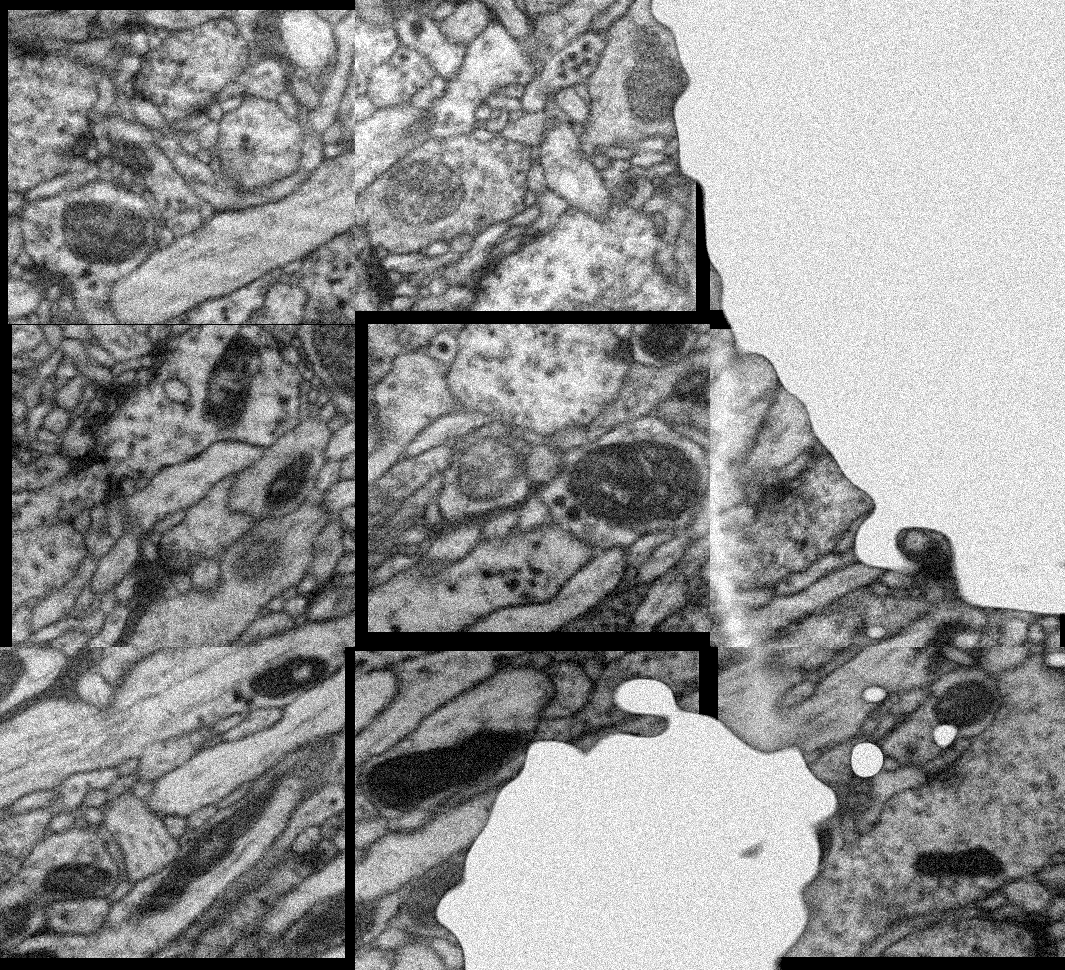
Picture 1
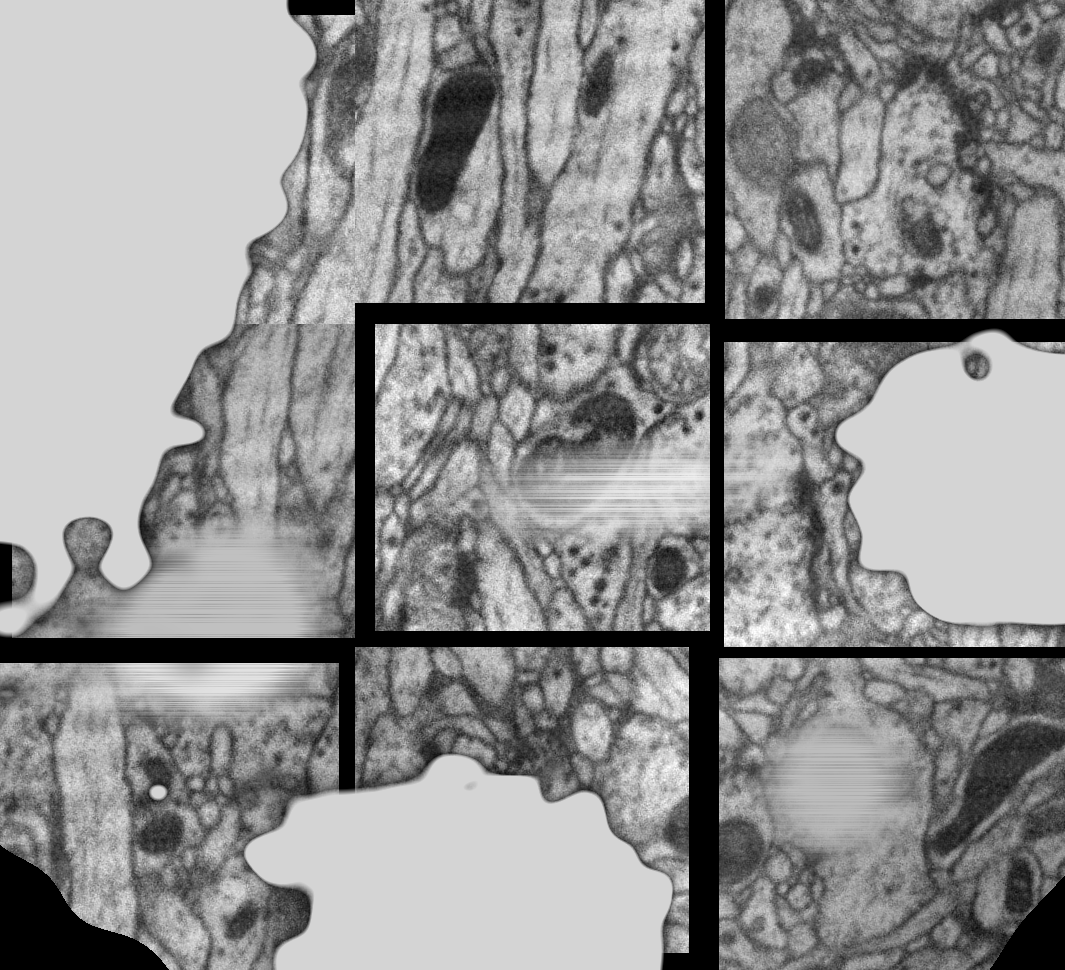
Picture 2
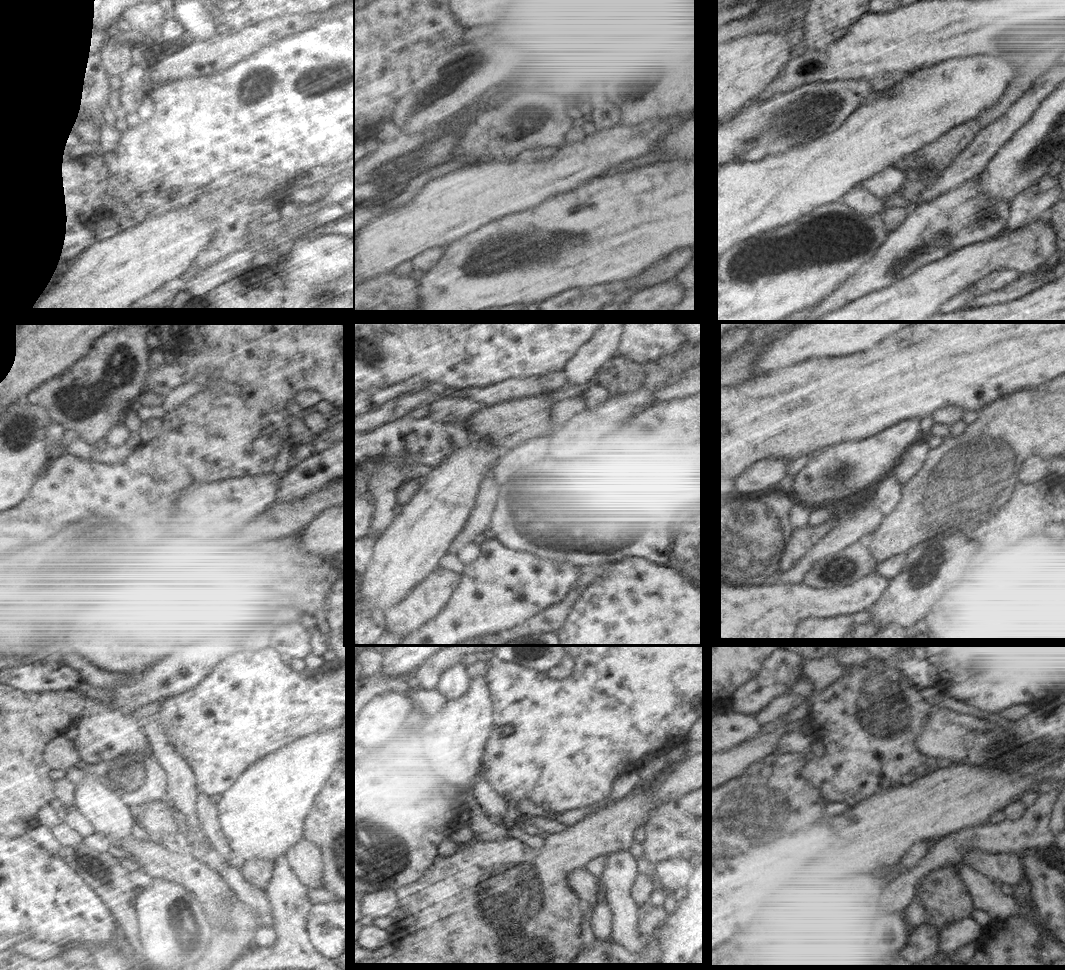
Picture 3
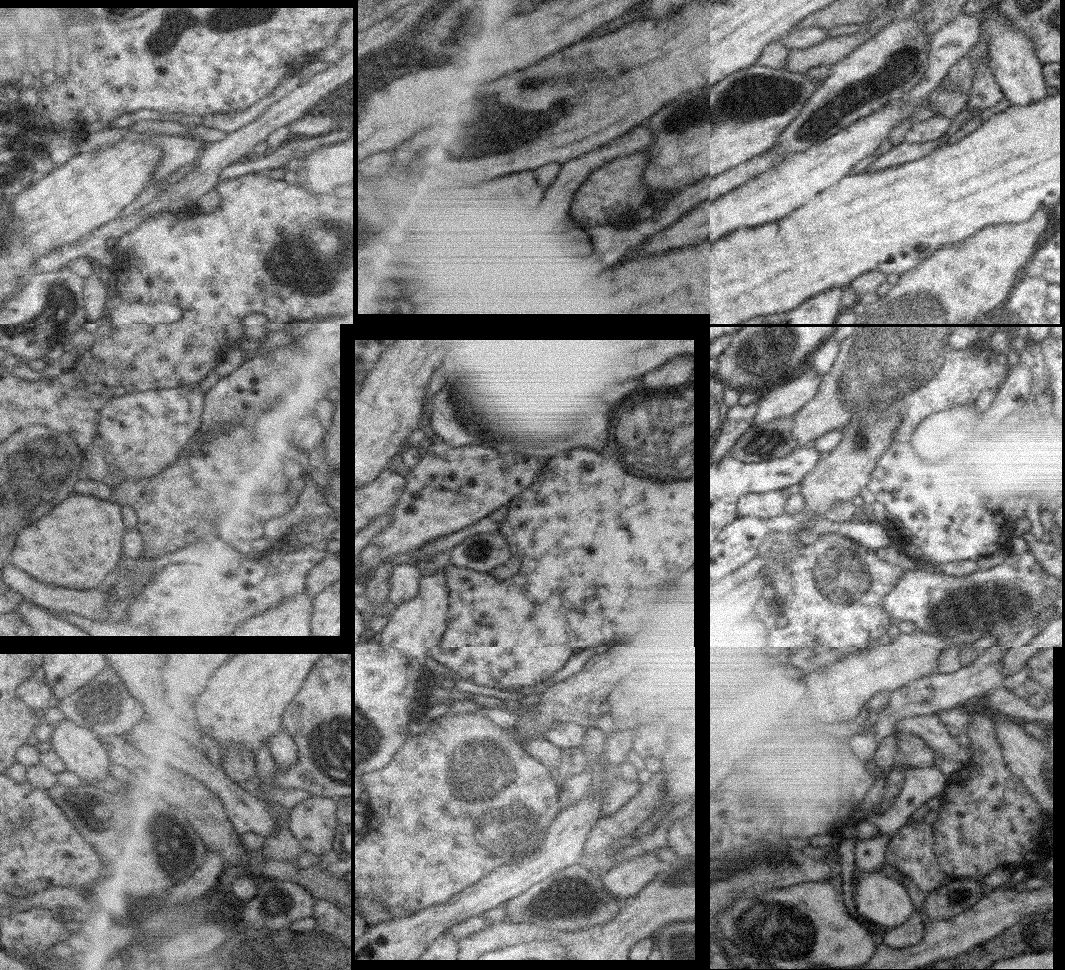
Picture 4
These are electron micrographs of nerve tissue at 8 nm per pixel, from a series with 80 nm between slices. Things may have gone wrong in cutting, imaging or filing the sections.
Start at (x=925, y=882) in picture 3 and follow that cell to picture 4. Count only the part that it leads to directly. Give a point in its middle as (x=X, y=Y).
(x=911, y=751)

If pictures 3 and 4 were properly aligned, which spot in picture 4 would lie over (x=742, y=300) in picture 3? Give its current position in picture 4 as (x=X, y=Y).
(x=672, y=161)

